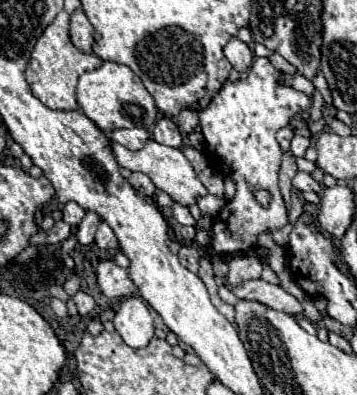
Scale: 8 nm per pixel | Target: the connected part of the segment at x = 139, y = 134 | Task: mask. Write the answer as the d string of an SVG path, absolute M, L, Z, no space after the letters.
M134 127L134 129L116 129L110 133L110 139L136 151L136 149L144 147L144 143L150 139L150 135L142 127Z

